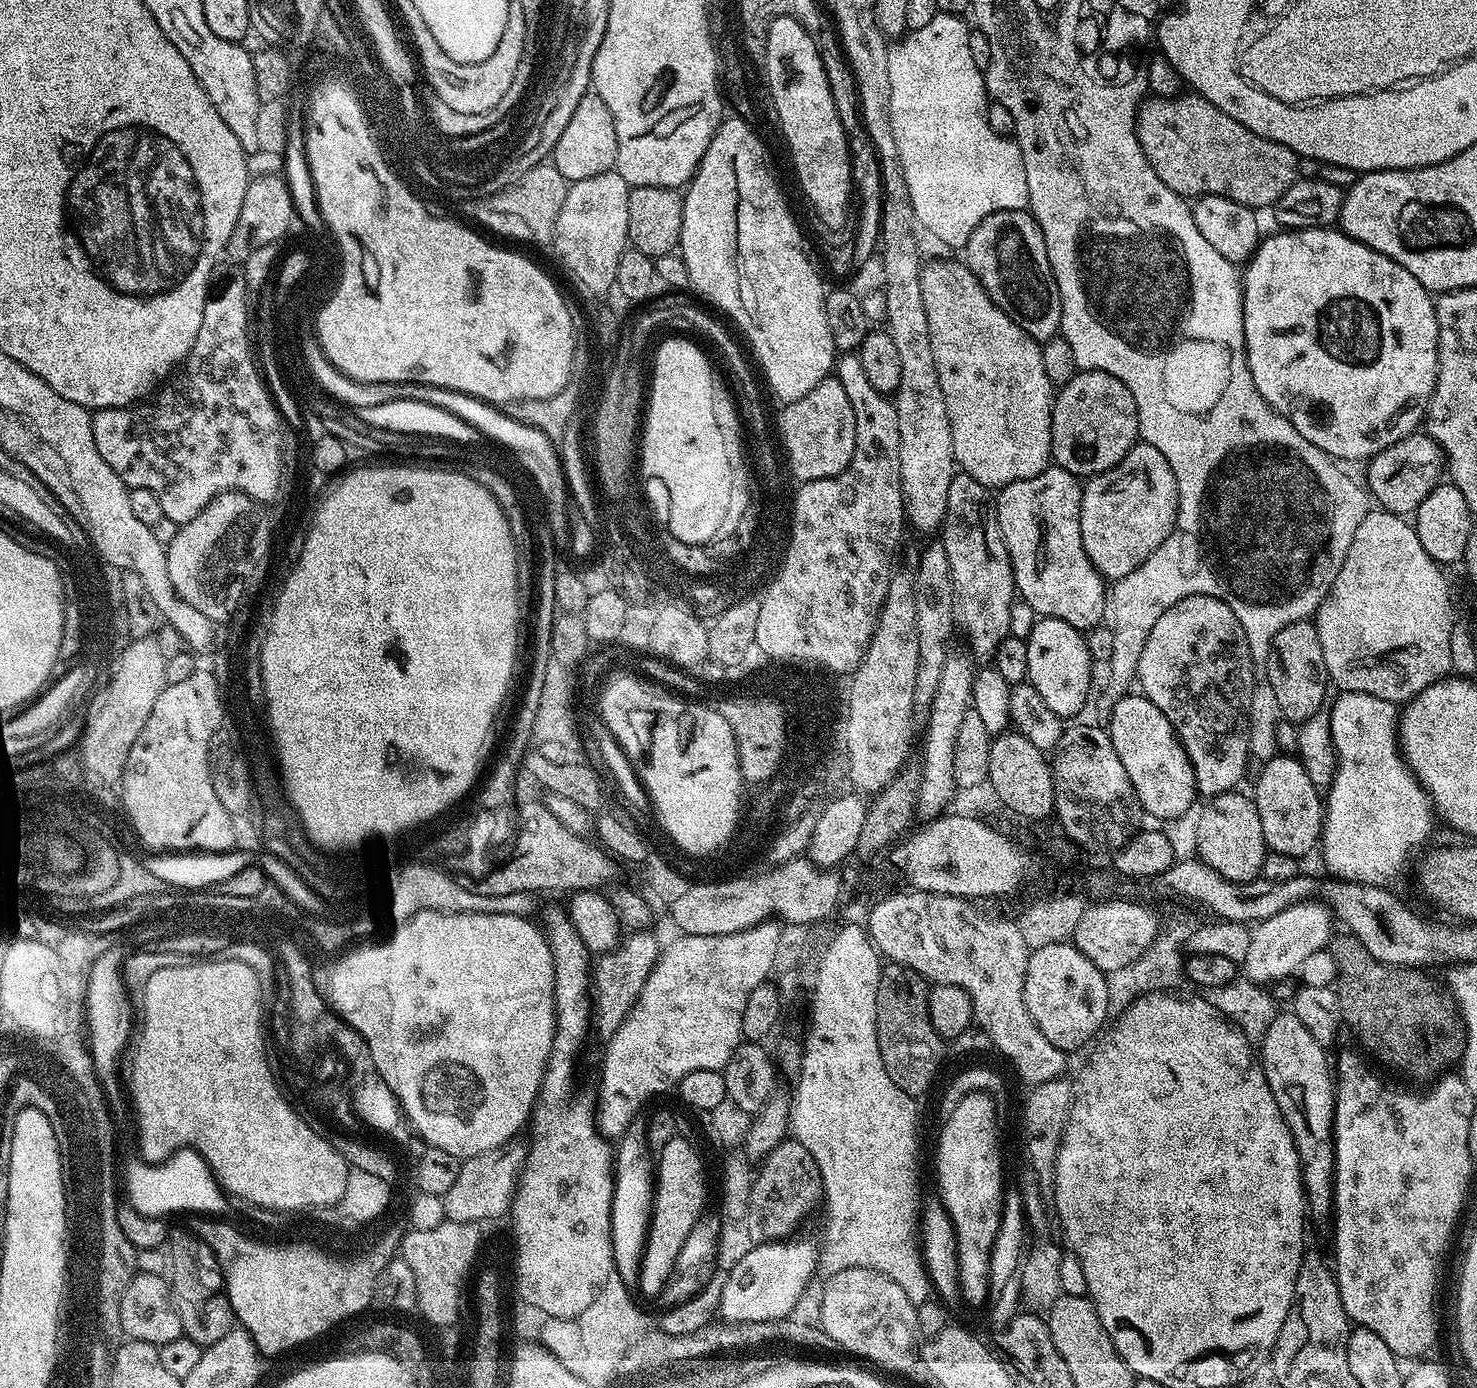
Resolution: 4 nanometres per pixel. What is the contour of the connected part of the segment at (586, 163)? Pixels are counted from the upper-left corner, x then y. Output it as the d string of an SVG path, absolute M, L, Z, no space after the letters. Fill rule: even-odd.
M590 90L582 102L574 106L574 115L570 117L566 130L562 130L562 138L558 138L558 146L552 151L550 162L558 174L562 174L562 178L575 182L582 178L594 178L594 174L613 171L617 154L618 138L614 130L614 118L606 102L602 102L599 94Z

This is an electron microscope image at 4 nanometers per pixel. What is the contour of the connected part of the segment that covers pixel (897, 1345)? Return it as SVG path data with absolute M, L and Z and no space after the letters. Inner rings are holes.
M847 1268L831 1273L820 1292L820 1320L818 1327L833 1340L837 1349L845 1348L872 1364L881 1364L892 1372L908 1372L918 1364L918 1333L916 1330L916 1305L906 1298L906 1290L886 1278L886 1274L869 1268Z

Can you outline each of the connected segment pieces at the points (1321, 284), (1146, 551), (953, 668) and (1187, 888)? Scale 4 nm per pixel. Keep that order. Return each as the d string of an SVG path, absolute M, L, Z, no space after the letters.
M1336 226L1276 230L1273 236L1265 235L1261 239L1256 253L1248 260L1242 272L1242 287L1244 349L1250 378L1254 378L1258 394L1266 398L1266 402L1274 411L1282 413L1292 423L1294 430L1298 430L1298 434L1306 438L1306 442L1314 442L1318 450L1322 450L1337 462L1345 462L1344 460L1364 462L1378 455L1380 451L1386 450L1392 443L1415 433L1421 427L1438 374L1438 318L1433 293L1424 288L1422 282L1418 282L1418 278L1410 274L1410 270L1386 258L1386 254L1378 254L1378 250L1350 238Z
M1137 442L1124 458L1112 469L1098 473L1083 485L1080 493L1080 529L1082 530L1082 546L1090 558L1090 562L1098 569L1105 581L1115 582L1126 578L1174 530L1178 514L1178 478L1174 478L1174 470L1170 470L1170 462L1162 458L1162 453L1154 450L1154 446Z
M949 651L948 656L945 658L945 665L942 666L942 676L938 683L937 693L934 694L932 703L926 708L928 729L924 732L924 769L919 769L918 772L918 804L921 809L924 807L926 811L932 812L928 814L936 814L947 809L944 807L951 802L952 795L957 795L958 792L956 779L954 778L954 745L958 742L958 729L962 726L962 718L966 718L966 714L972 707L972 678L974 675L973 657L967 651L964 652Z
M1199 858L1177 859L1170 870L1151 876L1148 881L1133 883L1131 887L1131 895L1138 900L1148 898L1144 897L1148 895L1164 896L1169 892L1188 904L1201 904L1206 911L1213 912L1213 917L1249 926L1266 918L1274 918L1274 914L1282 914L1282 910L1302 904L1317 895L1316 880L1307 874L1286 878L1286 882L1270 882L1263 878L1250 882L1230 882L1222 878L1222 874L1210 870L1210 866L1203 864Z

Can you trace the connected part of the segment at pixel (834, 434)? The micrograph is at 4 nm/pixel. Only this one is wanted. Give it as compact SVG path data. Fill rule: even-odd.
M834 378L818 382L810 394L787 401L783 408L779 417L784 421L792 454L790 472L797 476L797 481L830 478L846 470L854 454L854 406L850 406L850 397L842 390L842 382Z

